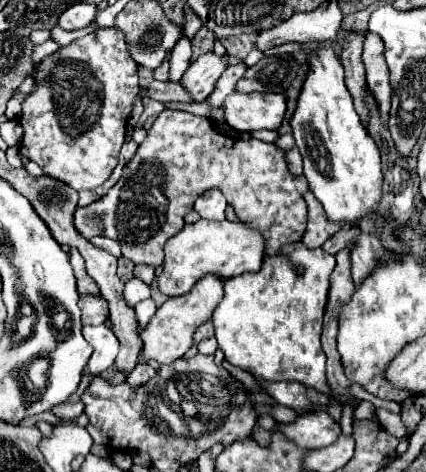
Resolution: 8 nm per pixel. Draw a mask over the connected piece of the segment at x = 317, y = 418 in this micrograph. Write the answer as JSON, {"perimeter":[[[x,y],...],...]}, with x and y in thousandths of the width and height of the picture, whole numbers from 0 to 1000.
{"perimeter":[[[737,871],[704,879],[685,896],[653,896],[648,913],[704,951],[742,951],[784,939],[798,922],[798,900],[770,875]]]}

